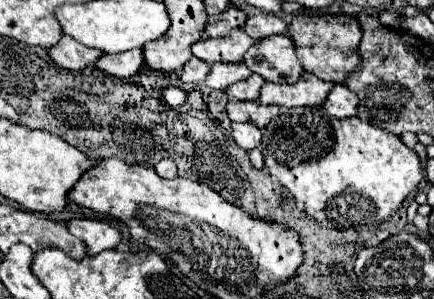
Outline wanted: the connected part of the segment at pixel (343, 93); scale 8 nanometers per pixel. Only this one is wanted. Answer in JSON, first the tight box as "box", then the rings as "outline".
{"box":[323,83,357,119],"outline":[[[337,83],[331,93],[327,95],[327,99],[323,101],[323,109],[339,119],[345,117],[355,117],[357,115],[357,97],[353,91],[349,91],[345,85]]]}

